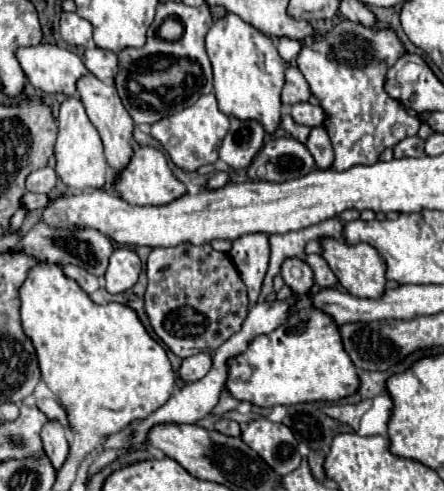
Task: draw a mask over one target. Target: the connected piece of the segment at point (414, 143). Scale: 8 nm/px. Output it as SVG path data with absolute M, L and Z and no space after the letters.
M407 137L407 139L403 139L401 143L397 143L393 147L393 155L395 155L395 159L401 159L401 157L421 157L421 155L425 155L423 153L423 145L425 145L423 139Z

